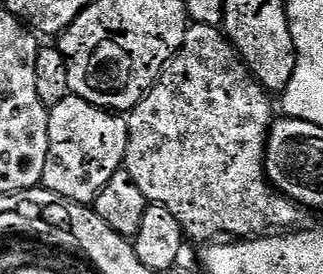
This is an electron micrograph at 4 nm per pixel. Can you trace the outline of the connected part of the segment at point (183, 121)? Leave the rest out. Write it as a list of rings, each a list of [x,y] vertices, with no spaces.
[[[191,23],[187,28],[185,33],[185,41],[181,45],[181,49],[174,57],[171,59],[170,63],[163,68],[163,72],[159,74],[159,80],[153,85],[153,89],[148,91],[147,95],[141,102],[134,107],[129,114],[126,116],[127,120],[127,152],[123,158],[123,167],[129,173],[129,177],[133,177],[133,181],[137,181],[137,185],[141,188],[141,193],[145,193],[148,204],[154,205],[156,207],[164,207],[169,209],[169,213],[173,213],[173,217],[177,217],[177,221],[181,225],[184,236],[188,240],[191,239],[207,239],[203,241],[215,241],[220,237],[258,237],[268,233],[283,233],[288,229],[295,229],[300,226],[299,223],[303,219],[303,214],[305,214],[304,208],[299,204],[294,203],[291,198],[287,195],[283,195],[280,191],[275,190],[275,186],[271,183],[270,179],[267,178],[267,172],[265,170],[265,156],[267,153],[267,133],[271,129],[271,124],[273,122],[273,114],[271,115],[271,99],[272,96],[265,90],[259,82],[252,75],[251,70],[243,64],[243,58],[235,52],[235,46],[231,44],[230,39],[227,38],[226,34],[219,27],[214,27],[213,25],[201,25],[200,23]]]

